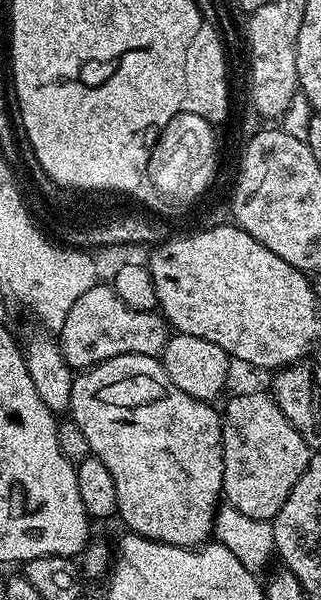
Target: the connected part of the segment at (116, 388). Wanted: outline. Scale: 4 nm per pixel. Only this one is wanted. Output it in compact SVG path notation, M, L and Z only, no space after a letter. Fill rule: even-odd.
M138 353L115 355L74 376L68 412L87 435L92 456L98 457L103 467L111 471L111 479L115 479L117 513L125 520L128 532L184 549L200 547L210 540L223 497L223 417L213 408L210 402L179 391L157 357Z

